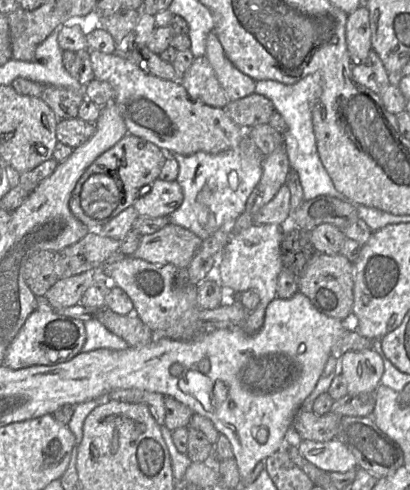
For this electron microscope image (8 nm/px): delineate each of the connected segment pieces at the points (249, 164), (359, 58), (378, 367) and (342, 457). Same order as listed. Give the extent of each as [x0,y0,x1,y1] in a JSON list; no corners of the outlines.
[[164,135,265,240],[345,7,372,64],[341,349,383,393],[296,439,357,472]]

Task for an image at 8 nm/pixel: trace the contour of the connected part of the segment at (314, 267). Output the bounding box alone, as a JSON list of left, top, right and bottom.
[297,253,354,319]

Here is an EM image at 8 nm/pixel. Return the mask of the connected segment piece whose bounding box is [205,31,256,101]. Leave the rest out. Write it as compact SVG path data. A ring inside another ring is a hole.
M214 31L210 32L206 38L205 57L213 67L229 101L236 101L255 93L256 81L241 72L227 58Z

